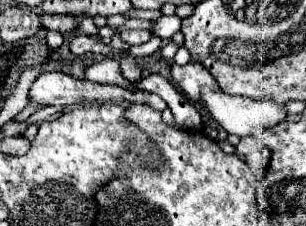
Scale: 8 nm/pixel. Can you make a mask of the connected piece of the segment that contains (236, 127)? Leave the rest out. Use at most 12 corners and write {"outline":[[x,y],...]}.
{"outline":[[203,88],[203,104],[229,134],[257,136],[287,114],[271,98]]}

